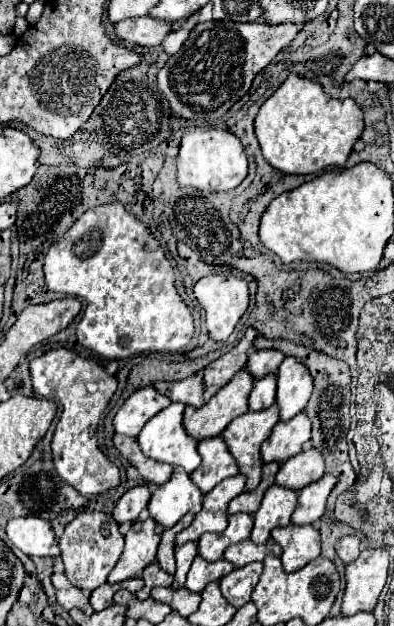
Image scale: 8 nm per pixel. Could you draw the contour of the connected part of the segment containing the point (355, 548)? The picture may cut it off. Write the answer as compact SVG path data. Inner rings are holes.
M341 536L339 540L337 540L337 546L335 546L335 550L337 550L337 556L345 562L345 564L349 564L349 562L353 562L357 556L359 556L359 544L361 544L361 540L357 538L357 536Z

